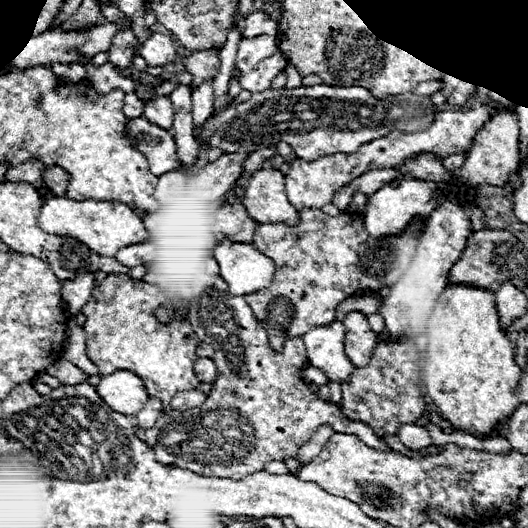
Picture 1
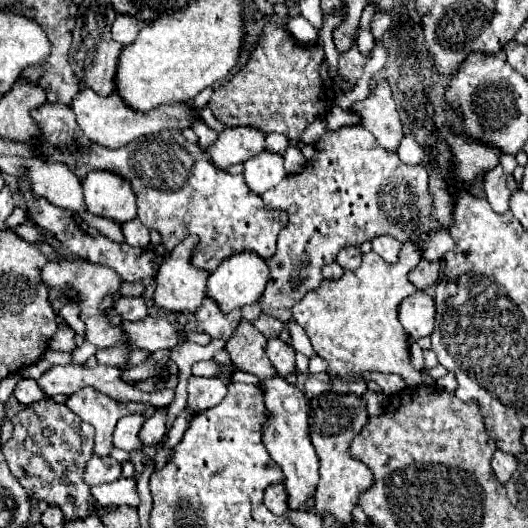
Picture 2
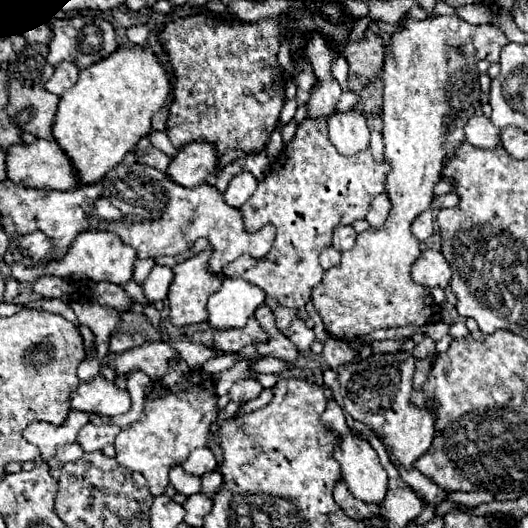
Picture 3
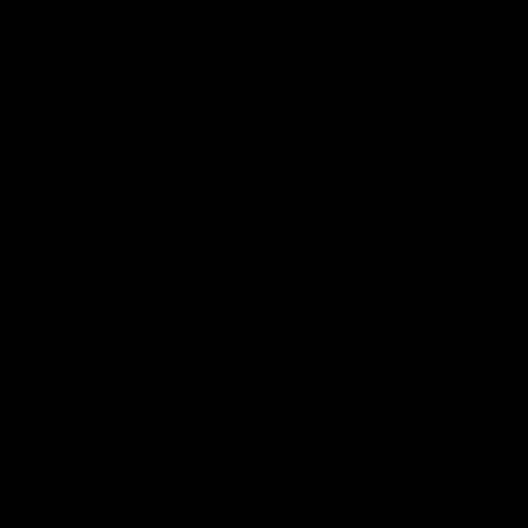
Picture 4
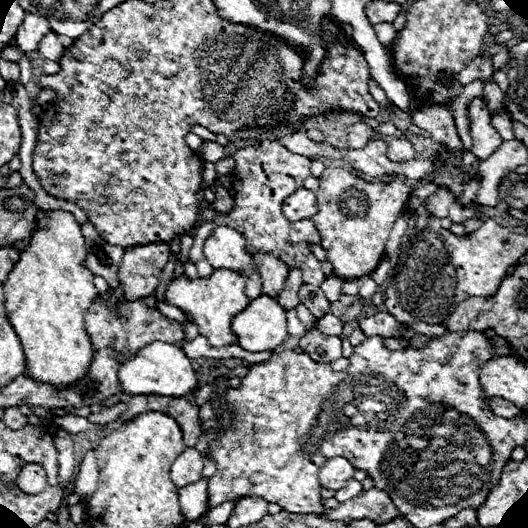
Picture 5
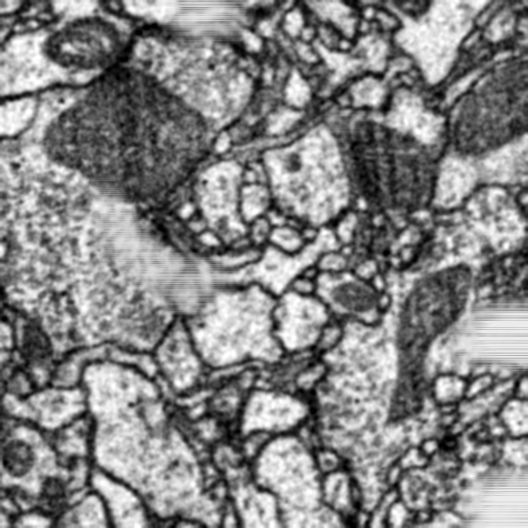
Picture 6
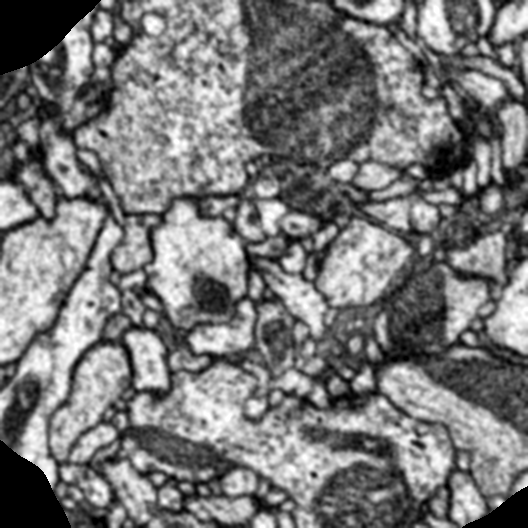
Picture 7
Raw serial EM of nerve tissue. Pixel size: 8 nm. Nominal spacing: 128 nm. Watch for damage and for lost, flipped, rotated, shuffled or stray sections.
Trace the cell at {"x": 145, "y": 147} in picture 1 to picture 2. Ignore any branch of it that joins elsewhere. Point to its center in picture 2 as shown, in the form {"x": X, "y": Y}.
{"x": 204, "y": 393}

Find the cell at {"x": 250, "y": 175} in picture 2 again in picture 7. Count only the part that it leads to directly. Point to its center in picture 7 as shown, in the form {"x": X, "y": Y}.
{"x": 303, "y": 299}

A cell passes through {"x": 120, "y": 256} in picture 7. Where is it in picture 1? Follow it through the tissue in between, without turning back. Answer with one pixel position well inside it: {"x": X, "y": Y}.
{"x": 359, "y": 342}

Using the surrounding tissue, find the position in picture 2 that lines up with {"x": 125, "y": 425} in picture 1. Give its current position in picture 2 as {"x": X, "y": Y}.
{"x": 441, "y": 291}

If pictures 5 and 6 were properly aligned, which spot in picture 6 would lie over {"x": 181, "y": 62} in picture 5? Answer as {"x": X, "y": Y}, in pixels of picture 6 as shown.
{"x": 72, "y": 160}

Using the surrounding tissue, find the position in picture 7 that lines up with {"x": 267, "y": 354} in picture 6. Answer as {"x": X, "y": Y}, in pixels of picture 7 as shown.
{"x": 187, "y": 310}

